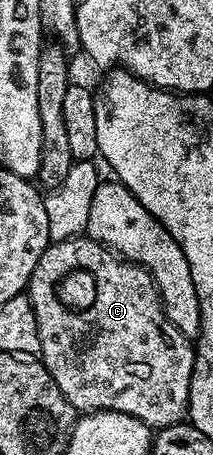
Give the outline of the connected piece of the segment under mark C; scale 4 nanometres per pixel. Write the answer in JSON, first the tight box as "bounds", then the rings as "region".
{"bounds":[25,237,195,429],"region":[[[90,237],[61,240],[52,242],[45,249],[45,253],[41,253],[41,261],[37,261],[37,269],[33,269],[31,282],[27,284],[25,291],[30,296],[33,311],[36,313],[37,330],[41,339],[39,351],[41,361],[47,366],[47,372],[51,374],[53,381],[57,381],[57,389],[61,389],[64,397],[75,406],[76,412],[116,411],[117,413],[129,413],[131,417],[137,417],[152,429],[171,427],[186,416],[189,381],[193,377],[195,348],[192,340],[186,339],[181,333],[181,329],[177,329],[177,325],[173,325],[173,321],[169,321],[157,285],[144,267],[139,266],[138,263],[129,262],[122,255],[116,255],[111,248]]]}

